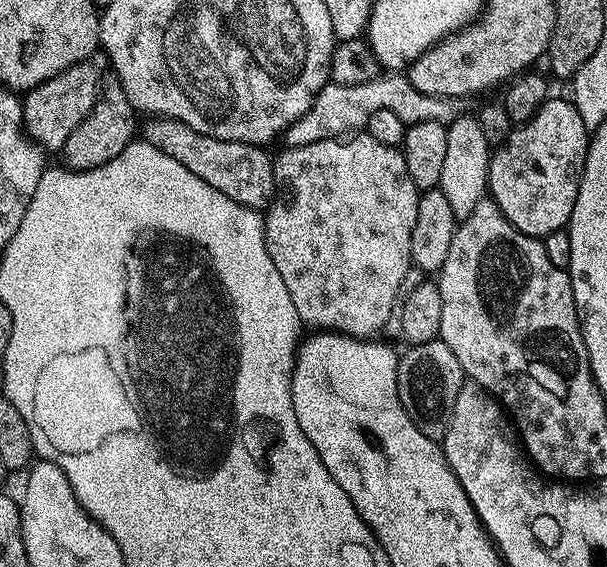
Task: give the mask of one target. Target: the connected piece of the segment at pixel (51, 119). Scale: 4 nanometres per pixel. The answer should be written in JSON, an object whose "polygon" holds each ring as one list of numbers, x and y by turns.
{"polygon":[[93,58,64,69,56,77,44,81,38,87,25,92,22,99,22,126,27,135,42,148,43,152,61,152,62,147,72,137,72,129,90,115,100,94,100,84,104,70]]}

